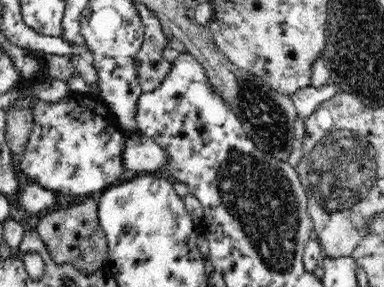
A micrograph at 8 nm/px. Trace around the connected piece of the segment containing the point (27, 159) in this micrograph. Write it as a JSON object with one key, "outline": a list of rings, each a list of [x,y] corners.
{"outline":[[[74,94],[60,102],[39,101],[32,114],[35,122],[32,137],[26,147],[26,154],[17,161],[18,171],[24,175],[27,182],[36,182],[48,190],[66,196],[78,195],[84,198],[86,194],[107,189],[126,178],[121,155],[126,133],[102,98]]]}

